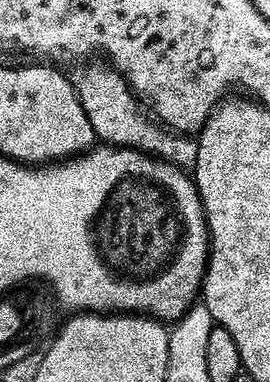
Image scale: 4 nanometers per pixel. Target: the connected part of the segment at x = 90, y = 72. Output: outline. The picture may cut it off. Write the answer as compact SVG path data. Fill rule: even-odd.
M111 66L104 68L84 68L74 76L78 102L94 126L97 141L114 148L136 148L159 159L169 160L179 168L192 170L196 167L198 146L191 135L173 132L161 126L145 109L131 86L123 76Z

